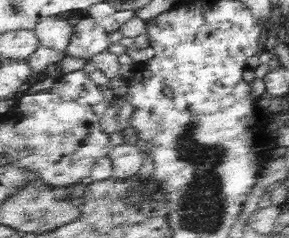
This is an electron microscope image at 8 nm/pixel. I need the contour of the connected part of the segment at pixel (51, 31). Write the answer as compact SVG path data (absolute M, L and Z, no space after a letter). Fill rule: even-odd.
M45 17L37 21L34 33L37 35L39 45L66 50L73 29L74 26L69 24L67 18Z

